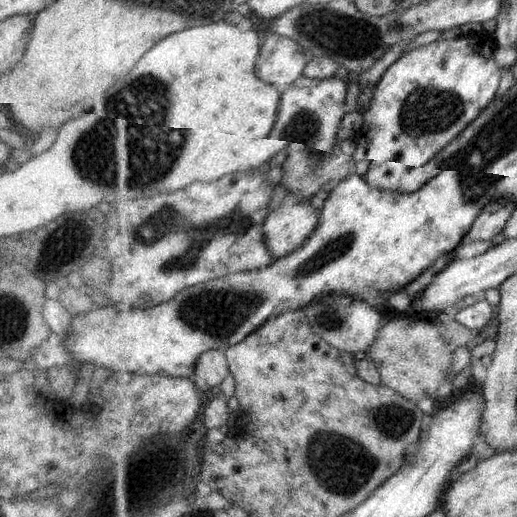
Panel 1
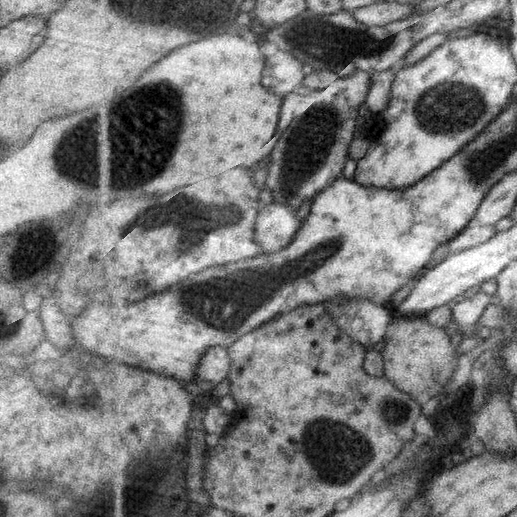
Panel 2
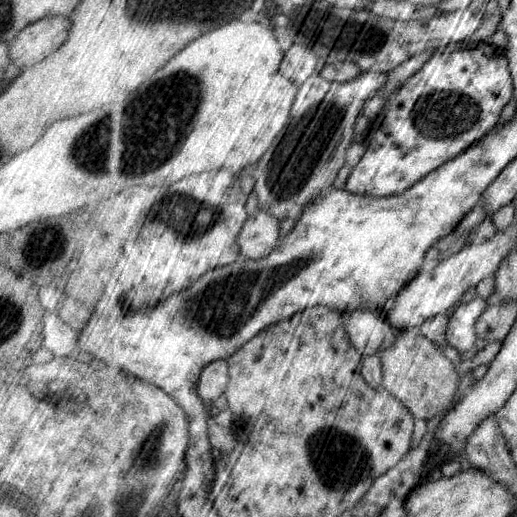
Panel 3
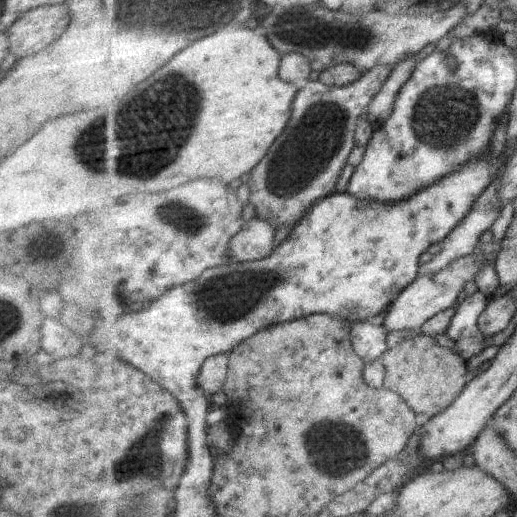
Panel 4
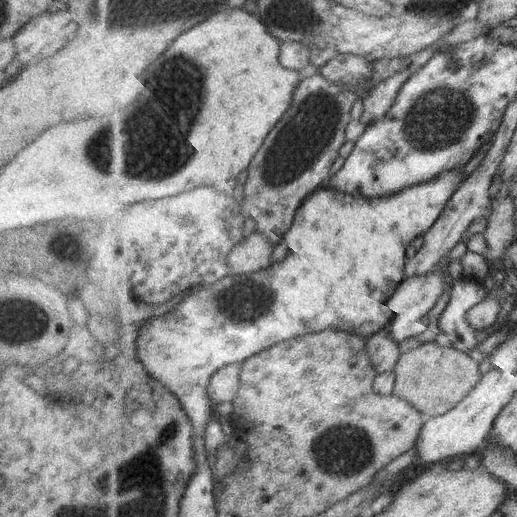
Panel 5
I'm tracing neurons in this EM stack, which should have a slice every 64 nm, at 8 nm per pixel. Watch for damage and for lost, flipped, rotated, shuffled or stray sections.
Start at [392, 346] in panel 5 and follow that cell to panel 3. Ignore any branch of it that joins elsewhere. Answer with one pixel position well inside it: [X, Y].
[366, 330]

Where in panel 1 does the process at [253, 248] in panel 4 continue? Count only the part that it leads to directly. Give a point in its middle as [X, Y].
[290, 229]

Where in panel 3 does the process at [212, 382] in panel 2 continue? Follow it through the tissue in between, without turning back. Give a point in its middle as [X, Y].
[216, 378]

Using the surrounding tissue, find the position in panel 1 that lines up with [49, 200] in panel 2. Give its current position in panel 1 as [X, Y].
[74, 198]

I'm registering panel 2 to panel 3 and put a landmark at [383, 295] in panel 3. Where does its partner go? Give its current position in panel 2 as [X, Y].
[390, 292]

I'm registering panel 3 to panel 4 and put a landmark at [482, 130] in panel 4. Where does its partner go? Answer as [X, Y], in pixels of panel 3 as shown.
[485, 128]

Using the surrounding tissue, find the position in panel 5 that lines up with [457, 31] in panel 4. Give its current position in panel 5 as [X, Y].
[461, 33]

